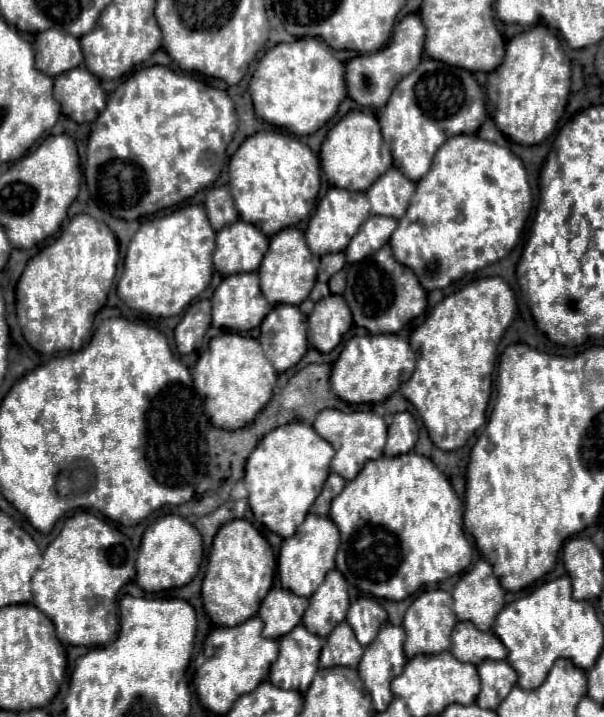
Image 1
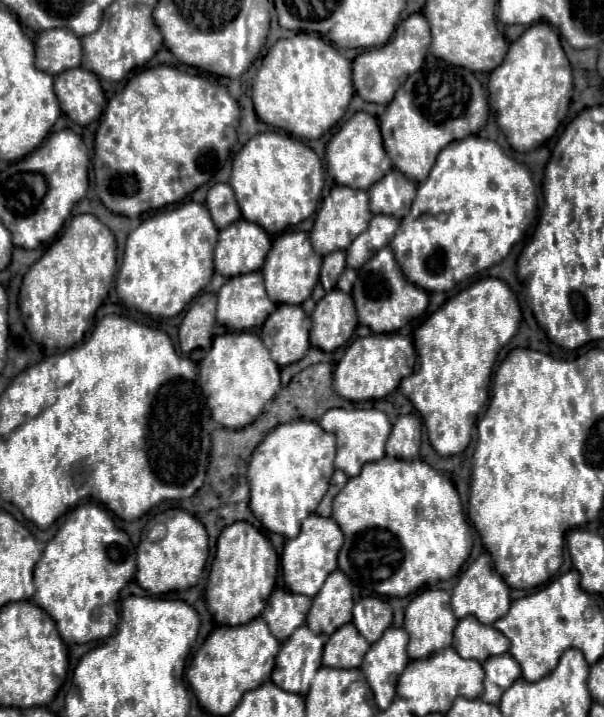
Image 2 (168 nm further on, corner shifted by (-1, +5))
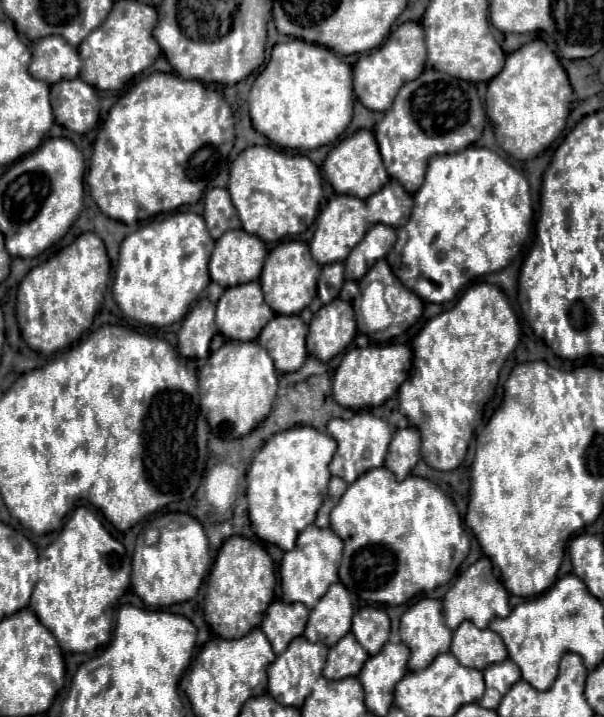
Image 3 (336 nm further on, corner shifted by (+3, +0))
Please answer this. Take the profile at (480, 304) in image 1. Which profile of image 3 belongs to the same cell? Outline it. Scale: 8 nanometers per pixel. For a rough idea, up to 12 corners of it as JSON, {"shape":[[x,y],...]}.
{"shape":[[468,287],[412,340],[400,413],[432,469],[464,461],[519,320]]}

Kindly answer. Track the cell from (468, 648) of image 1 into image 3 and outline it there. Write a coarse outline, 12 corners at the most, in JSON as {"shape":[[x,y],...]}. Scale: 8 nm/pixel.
{"shape":[[464,621],[450,651],[480,671],[508,657],[498,633]]}

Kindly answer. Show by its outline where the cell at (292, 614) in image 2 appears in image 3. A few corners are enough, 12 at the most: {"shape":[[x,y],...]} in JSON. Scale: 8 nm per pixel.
{"shape":[[274,601],[260,629],[280,655],[304,633],[310,611]]}

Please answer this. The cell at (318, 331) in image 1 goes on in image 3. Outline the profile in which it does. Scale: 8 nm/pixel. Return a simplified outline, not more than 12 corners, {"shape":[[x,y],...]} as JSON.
{"shape":[[334,299],[310,323],[306,349],[320,361],[356,335],[352,305]]}

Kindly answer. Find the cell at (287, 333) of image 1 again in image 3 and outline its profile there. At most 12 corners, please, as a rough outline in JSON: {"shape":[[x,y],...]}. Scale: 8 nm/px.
{"shape":[[276,315],[262,329],[280,373],[298,371],[308,357],[308,325]]}

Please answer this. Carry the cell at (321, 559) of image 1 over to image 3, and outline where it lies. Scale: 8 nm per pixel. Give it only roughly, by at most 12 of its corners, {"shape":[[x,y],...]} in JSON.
{"shape":[[306,527],[280,563],[282,599],[314,609],[332,583],[344,543]]}

